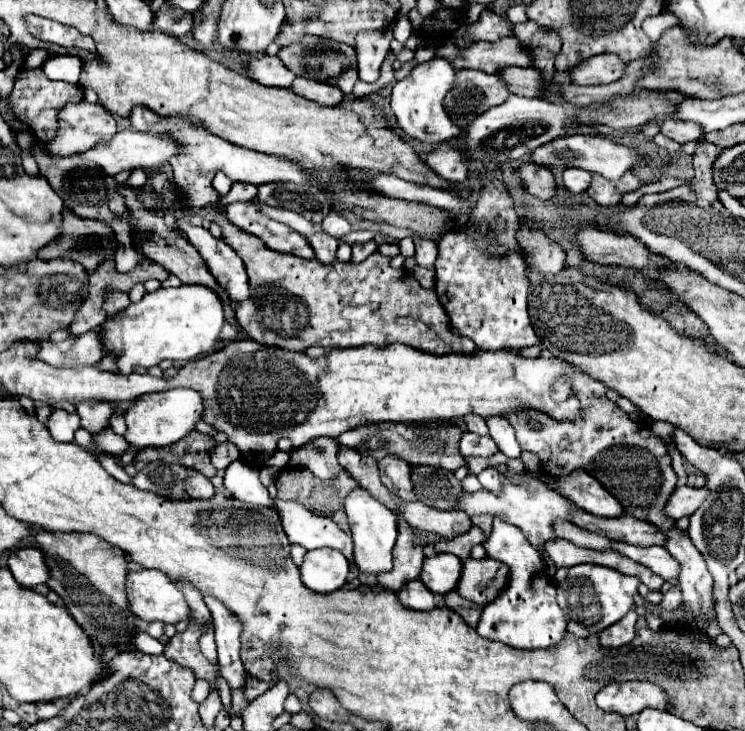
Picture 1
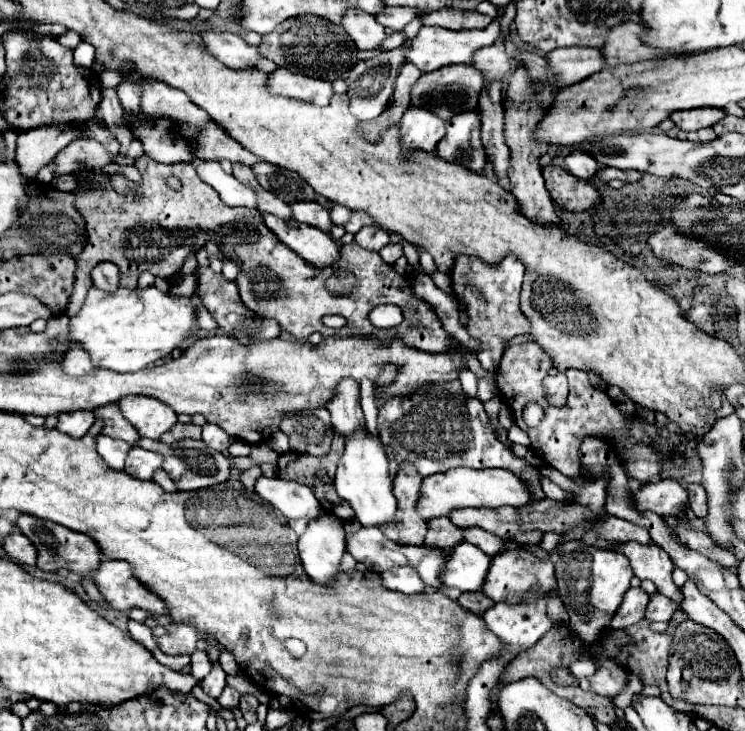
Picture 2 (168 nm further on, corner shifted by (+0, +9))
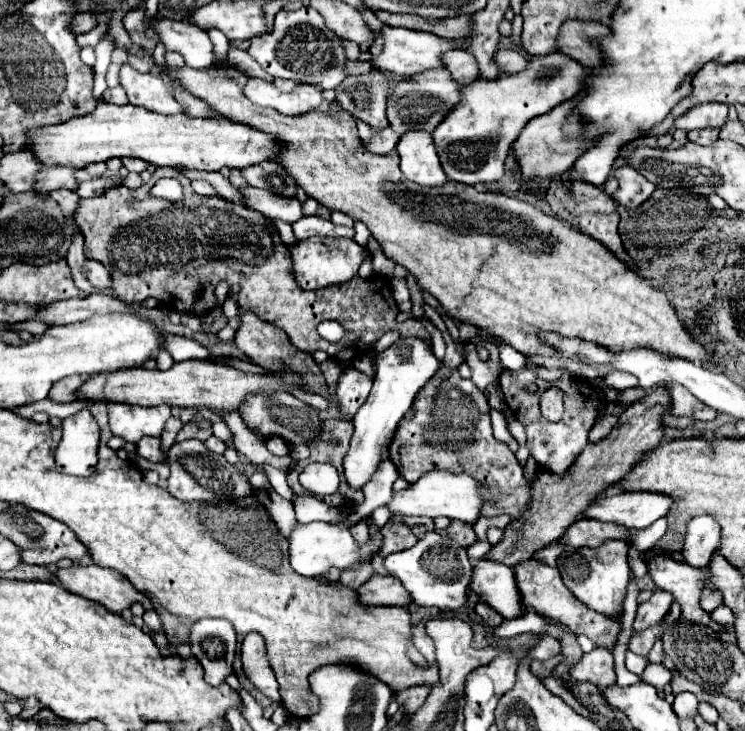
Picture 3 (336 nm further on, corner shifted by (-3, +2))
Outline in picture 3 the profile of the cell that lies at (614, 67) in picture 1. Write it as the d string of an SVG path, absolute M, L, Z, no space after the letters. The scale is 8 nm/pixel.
M552 52L550 56L532 56L526 70L516 74L500 74L494 80L478 76L474 84L462 86L462 100L432 132L438 148L440 164L452 182L488 184L504 174L504 160L512 142L534 116L550 112L554 106L572 100L588 76L588 68L580 62Z

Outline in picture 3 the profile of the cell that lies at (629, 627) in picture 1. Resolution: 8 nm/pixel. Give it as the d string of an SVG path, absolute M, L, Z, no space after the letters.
M654 590L652 598L638 606L636 620L634 620L634 632L642 632L642 630L658 624L658 620L662 620L662 616L666 616L666 612L670 612L672 600L674 598L670 596L670 592Z

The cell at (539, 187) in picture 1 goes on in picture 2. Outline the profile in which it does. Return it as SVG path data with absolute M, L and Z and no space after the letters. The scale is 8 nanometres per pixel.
M547 165L543 167L543 179L547 185L547 191L551 193L555 205L567 211L587 211L595 205L599 205L601 197L593 185L589 185L583 179L573 177L561 167Z

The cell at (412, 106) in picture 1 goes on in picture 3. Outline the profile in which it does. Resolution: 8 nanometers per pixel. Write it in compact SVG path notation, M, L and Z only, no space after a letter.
M406 132L396 150L402 160L400 168L410 182L420 186L442 186L448 182L428 132Z

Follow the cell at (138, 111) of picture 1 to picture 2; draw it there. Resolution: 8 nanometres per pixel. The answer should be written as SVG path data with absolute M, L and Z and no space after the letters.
M129 81L129 83L121 83L117 87L117 95L119 95L119 101L123 105L123 109L129 113L129 115L139 115L141 109L139 109L139 101L141 101L141 89L137 83Z

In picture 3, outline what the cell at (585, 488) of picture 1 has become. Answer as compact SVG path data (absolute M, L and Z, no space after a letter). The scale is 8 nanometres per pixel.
M600 416L594 424L594 428L590 430L590 442L598 442L600 438L604 438L606 434L610 434L610 430L614 428L614 424L618 422L616 416Z

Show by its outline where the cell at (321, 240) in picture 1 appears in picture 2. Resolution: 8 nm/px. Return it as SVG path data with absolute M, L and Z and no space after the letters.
M297 201L291 203L293 209L293 219L299 223L307 223L307 225L315 225L317 229L323 229L325 233L331 231L331 219L329 219L329 211L323 209L319 203L313 201Z

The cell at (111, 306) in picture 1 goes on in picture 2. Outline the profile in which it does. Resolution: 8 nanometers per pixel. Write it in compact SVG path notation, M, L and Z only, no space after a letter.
M105 261L105 263L97 265L93 269L91 277L93 277L93 285L97 289L103 289L107 293L115 293L119 289L119 269L113 263L107 263Z

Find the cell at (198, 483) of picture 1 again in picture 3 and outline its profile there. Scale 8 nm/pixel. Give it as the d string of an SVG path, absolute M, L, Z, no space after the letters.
M200 440L176 442L168 450L168 466L168 492L182 502L234 502L252 492L248 480L244 480L244 476L240 476L226 458L222 454L212 454Z

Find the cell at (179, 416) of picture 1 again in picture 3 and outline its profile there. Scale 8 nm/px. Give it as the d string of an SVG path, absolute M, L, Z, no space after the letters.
M108 404L108 422L114 436L126 442L138 442L142 436L160 436L164 430L164 422L170 418L170 406L160 404L154 408L138 408L130 404Z

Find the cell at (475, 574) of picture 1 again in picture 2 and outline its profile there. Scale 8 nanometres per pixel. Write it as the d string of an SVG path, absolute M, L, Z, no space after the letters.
M507 549L491 557L491 565L485 577L483 593L491 597L493 601L505 601L505 603L521 603L529 597L535 599L535 595L547 595L551 589L555 589L555 577L553 577L553 563L551 561L539 561L535 555L519 549Z

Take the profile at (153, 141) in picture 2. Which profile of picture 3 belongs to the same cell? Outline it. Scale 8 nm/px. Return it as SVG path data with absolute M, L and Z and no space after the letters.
M98 102L98 108L88 116L26 132L24 148L34 148L34 156L38 156L38 160L46 166L72 164L74 168L84 168L86 164L106 162L114 156L132 156L154 166L212 172L222 166L242 170L266 160L276 160L282 150L282 142L276 136L226 118L190 118L186 114L162 116L132 104L116 106Z

